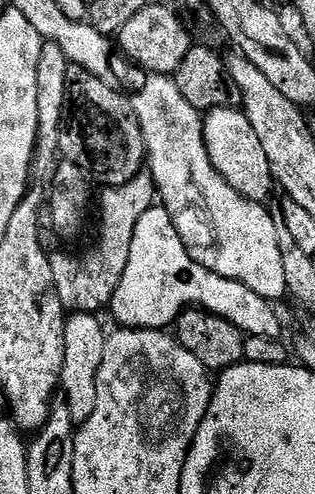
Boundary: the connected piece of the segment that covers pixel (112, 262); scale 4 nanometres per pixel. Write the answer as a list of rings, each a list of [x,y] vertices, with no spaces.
[[[142,169],[135,178],[122,187],[105,187],[99,195],[101,220],[97,223],[97,244],[82,255],[53,255],[50,258],[53,284],[59,301],[69,313],[97,313],[108,308],[119,281],[123,281],[123,269],[127,269],[127,257],[131,257],[131,237],[135,237],[135,225],[147,209],[155,206],[158,198],[156,185],[148,170]]]

